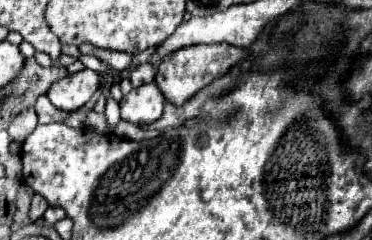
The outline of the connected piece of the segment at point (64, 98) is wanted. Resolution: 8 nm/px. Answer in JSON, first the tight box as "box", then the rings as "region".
{"box":[48,68,100,112],"region":[[[84,68],[76,74],[68,74],[66,78],[54,82],[48,90],[48,100],[56,108],[72,112],[82,108],[98,88],[100,88],[100,74]]]}

